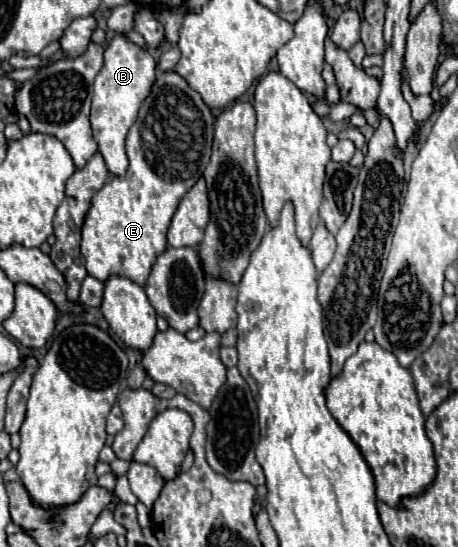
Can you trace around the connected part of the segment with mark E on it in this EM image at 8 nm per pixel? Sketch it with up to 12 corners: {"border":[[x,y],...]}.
{"border":[[161,72],[129,168],[93,196],[89,276],[145,286],[201,178],[213,114]]}

